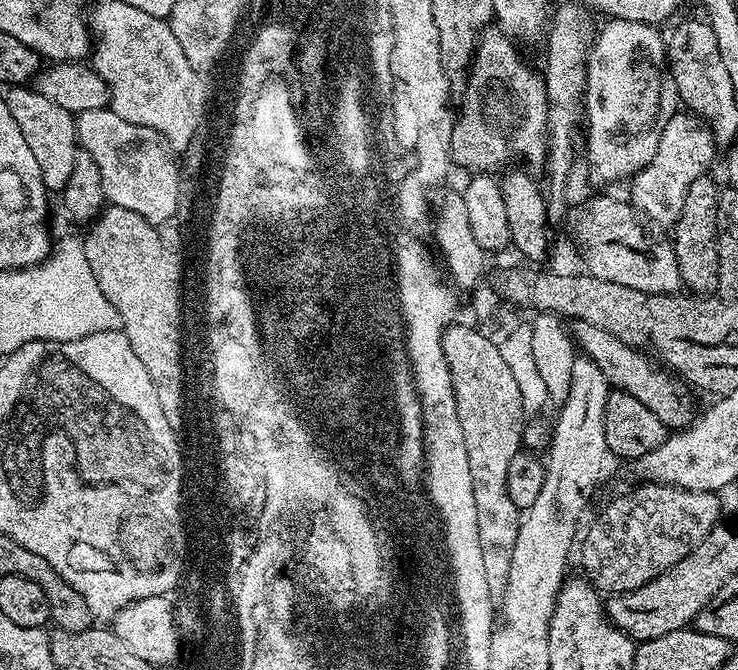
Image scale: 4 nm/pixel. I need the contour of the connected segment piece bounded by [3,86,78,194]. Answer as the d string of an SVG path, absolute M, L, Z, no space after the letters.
M12 86L7 92L3 99L6 106L10 106L10 114L14 114L14 122L18 122L18 130L22 130L22 138L26 138L26 146L30 146L38 161L45 188L52 194L63 193L66 182L70 182L70 174L74 174L74 162L78 155L75 115L62 110L58 102L42 98L35 87Z

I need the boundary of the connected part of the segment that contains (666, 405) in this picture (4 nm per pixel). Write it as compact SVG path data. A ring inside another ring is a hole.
M581 320L571 321L570 335L575 347L596 363L598 370L602 370L606 382L615 391L630 394L630 398L638 398L638 402L642 402L646 410L651 410L658 422L664 424L665 429L679 430L687 428L692 423L694 411L692 412L692 400L688 397L689 389L675 375L669 374L655 363L652 365L644 357L645 353L641 349L632 348L626 342L602 330L600 326Z

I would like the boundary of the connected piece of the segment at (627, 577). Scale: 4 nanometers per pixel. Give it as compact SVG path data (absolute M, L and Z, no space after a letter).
M649 484L636 486L633 492L625 496L616 496L596 516L596 521L588 528L584 536L584 545L580 548L580 564L584 567L583 575L587 577L593 588L604 594L629 592L638 590L638 586L646 586L658 574L670 570L674 562L682 562L702 538L721 519L720 499L714 492L691 492L685 488L675 488L669 484Z

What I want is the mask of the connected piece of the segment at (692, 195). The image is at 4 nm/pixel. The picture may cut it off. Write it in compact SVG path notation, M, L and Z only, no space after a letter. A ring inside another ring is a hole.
M705 174L690 182L690 188L686 190L686 200L682 202L682 212L674 225L674 231L671 233L673 236L670 236L672 249L678 258L680 283L692 294L712 294L720 288L716 223L721 189L716 188L710 177L711 175Z

